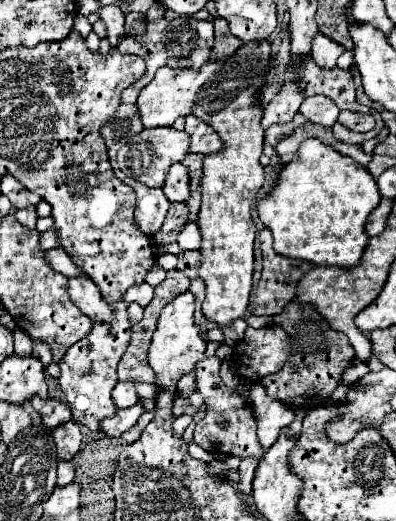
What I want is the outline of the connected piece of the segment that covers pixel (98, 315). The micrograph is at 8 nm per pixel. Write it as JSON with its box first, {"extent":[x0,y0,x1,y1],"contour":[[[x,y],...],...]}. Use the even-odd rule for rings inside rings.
{"extent":[68,276,114,324],"contour":[[[88,276],[68,278],[68,296],[92,320],[114,324],[114,310],[102,300],[98,286]]]}

